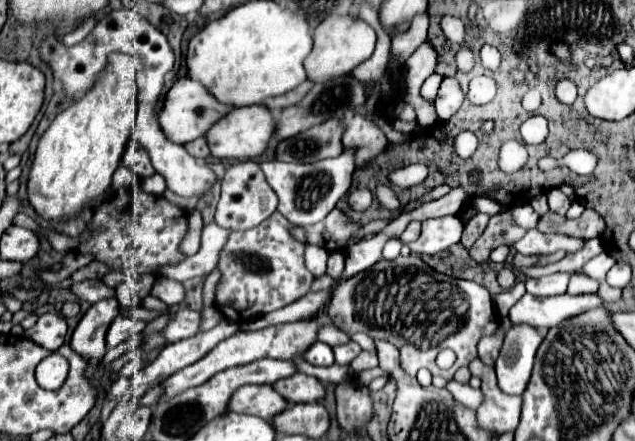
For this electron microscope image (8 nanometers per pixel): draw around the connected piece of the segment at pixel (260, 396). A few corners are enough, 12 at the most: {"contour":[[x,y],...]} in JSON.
{"contour":[[269,384],[241,386],[231,412],[271,420],[287,400]]}

